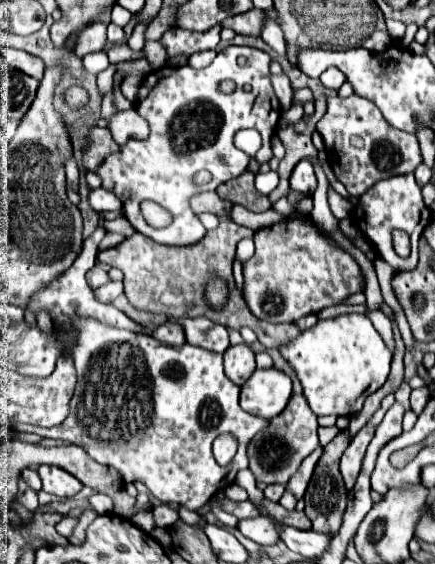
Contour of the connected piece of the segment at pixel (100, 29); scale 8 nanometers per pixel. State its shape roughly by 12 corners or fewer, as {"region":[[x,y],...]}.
{"region":[[91,23],[75,43],[75,55],[101,51],[107,23]]}

